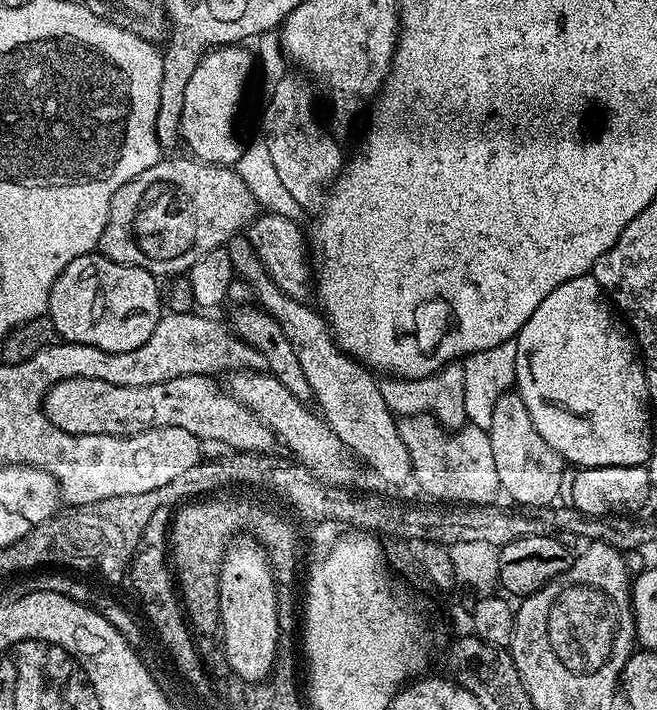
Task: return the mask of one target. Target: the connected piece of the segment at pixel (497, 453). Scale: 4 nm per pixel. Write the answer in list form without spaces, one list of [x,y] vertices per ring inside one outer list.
[[[511,390],[498,398],[498,402],[494,404],[494,414],[491,415],[490,422],[491,425],[486,428],[486,431],[490,438],[494,467],[498,472],[498,482],[503,495],[508,495],[510,498],[508,500],[517,505],[542,507],[555,505],[560,500],[560,487],[566,471],[566,462],[554,450],[554,446],[550,446],[550,442],[546,442],[542,434],[538,434],[534,422],[530,422],[530,410],[526,410],[526,402],[522,402],[519,392]]]

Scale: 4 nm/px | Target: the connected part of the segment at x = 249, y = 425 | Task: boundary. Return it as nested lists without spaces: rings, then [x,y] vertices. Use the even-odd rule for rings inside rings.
[[[79,376],[78,378],[70,378],[52,385],[52,389],[44,395],[44,413],[50,418],[50,422],[54,422],[54,426],[58,426],[58,430],[69,432],[75,436],[138,436],[141,432],[150,430],[151,428],[181,428],[190,434],[194,434],[202,442],[213,440],[216,444],[225,444],[225,449],[235,450],[236,452],[272,452],[274,446],[274,437],[271,429],[261,422],[251,410],[246,406],[242,406],[242,402],[238,402],[223,387],[216,385],[217,381],[210,376],[183,376],[182,378],[174,378],[173,380],[163,380],[157,384],[147,384],[146,386],[118,386],[110,382],[102,382],[95,378],[86,378]]]

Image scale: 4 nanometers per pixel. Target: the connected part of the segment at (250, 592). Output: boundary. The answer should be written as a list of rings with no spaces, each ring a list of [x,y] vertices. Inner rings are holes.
[[[251,539],[229,547],[220,570],[220,625],[224,632],[224,656],[235,675],[241,680],[259,682],[271,673],[277,663],[276,647],[280,644],[282,631],[279,628],[280,613],[276,597],[276,580],[272,575],[267,551]]]

